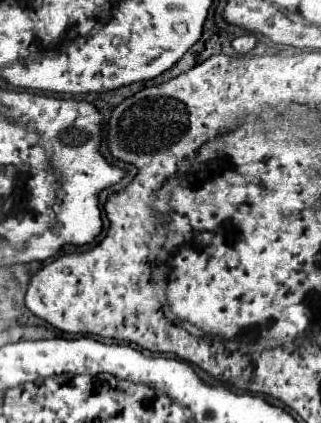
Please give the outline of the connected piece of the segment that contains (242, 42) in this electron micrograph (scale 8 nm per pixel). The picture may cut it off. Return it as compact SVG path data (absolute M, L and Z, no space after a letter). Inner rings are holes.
M244 33L244 35L240 35L240 37L236 37L236 39L232 41L234 51L240 53L240 55L250 53L250 51L254 49L254 45L256 45L256 37L254 37L252 33Z

